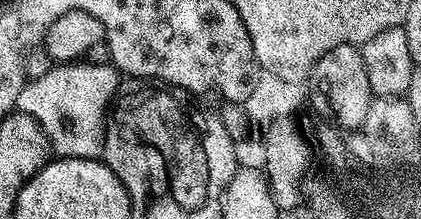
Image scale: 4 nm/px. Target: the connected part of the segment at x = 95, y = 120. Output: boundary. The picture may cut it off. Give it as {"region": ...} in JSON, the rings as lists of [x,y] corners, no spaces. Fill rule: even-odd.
{"region":[[[57,64],[42,78],[29,80],[27,84],[32,93],[23,89],[16,100],[16,109],[30,115],[43,127],[51,152],[57,158],[96,159],[104,152],[104,115],[122,84],[122,77],[111,64],[84,64]]]}

